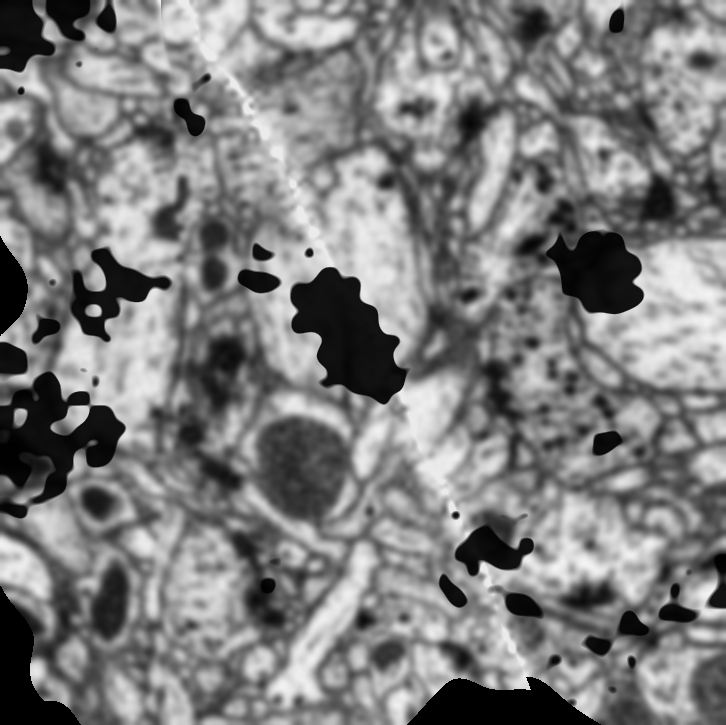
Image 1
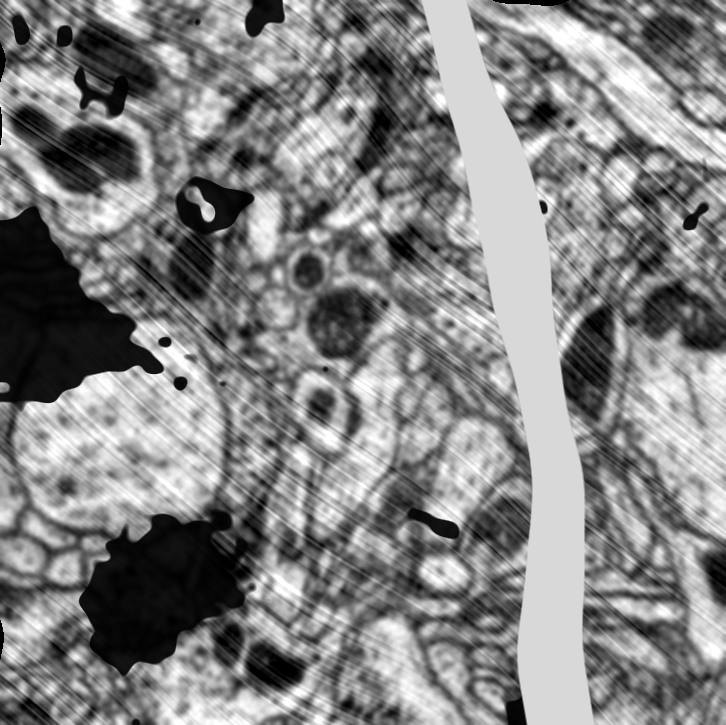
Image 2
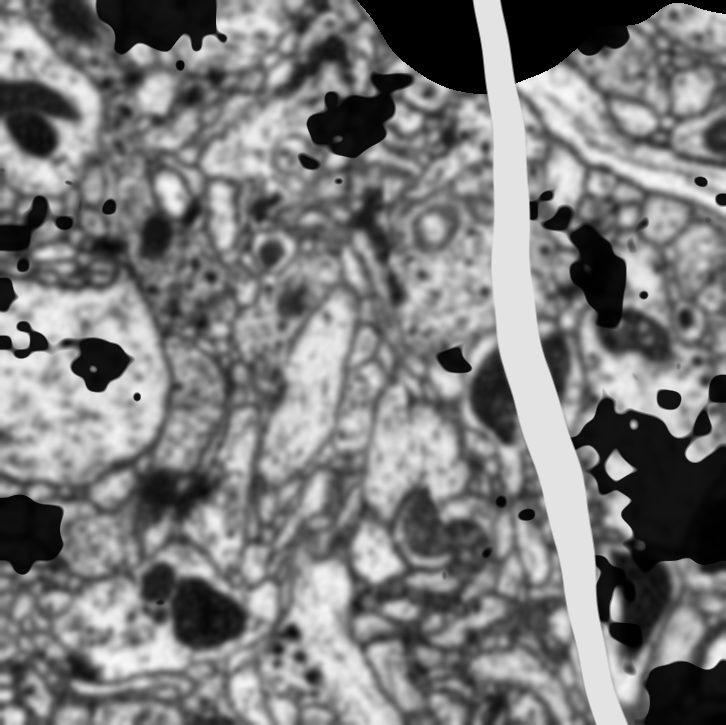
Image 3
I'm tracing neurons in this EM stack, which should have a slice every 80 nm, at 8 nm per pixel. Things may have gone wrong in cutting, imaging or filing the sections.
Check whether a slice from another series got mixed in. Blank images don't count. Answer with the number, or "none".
none

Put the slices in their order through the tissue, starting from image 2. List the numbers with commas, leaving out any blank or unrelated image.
2, 3, 1

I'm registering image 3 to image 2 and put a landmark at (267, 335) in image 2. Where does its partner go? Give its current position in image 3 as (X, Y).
(225, 311)

